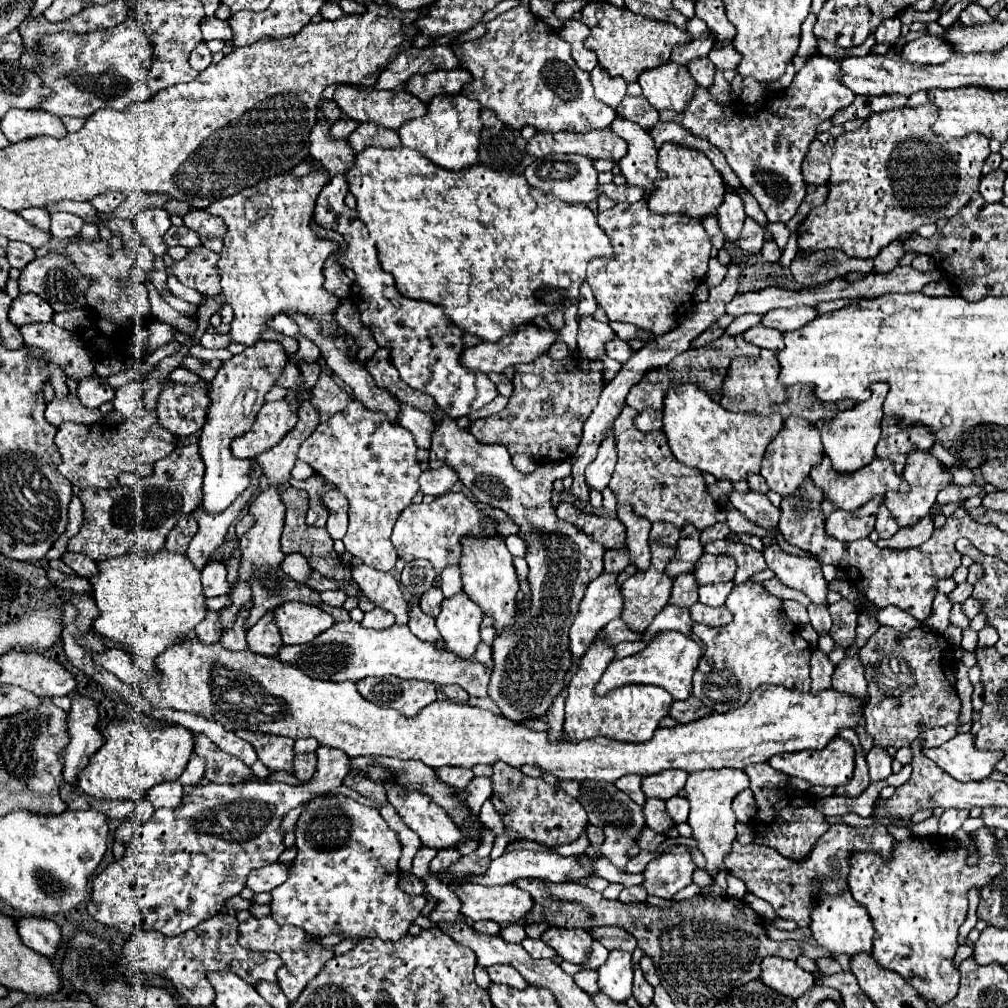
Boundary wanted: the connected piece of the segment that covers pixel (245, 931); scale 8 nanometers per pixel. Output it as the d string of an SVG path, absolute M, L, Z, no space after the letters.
M249 917L245 923L239 925L239 945L245 949L253 949L253 951L273 951L283 959L283 967L277 971L277 979L279 979L279 987L283 989L283 993L287 995L287 999L297 999L299 993L305 989L305 985L319 973L319 969L325 965L325 961L329 961L335 953L331 947L323 947L317 943L317 937L309 935L307 931L293 927L293 925L279 925L275 923L275 919L269 917Z

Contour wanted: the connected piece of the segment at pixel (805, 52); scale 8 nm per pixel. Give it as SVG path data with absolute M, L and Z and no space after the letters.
M809 12L805 23L803 23L803 35L801 35L801 45L797 55L793 57L795 67L803 67L803 63L809 61L813 53L817 53L817 39L813 35L813 25L815 25L815 13Z

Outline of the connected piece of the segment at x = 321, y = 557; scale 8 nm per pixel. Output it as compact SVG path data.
M287 487L281 493L281 501L287 507L285 529L283 529L283 535L281 535L283 553L301 553L301 555L305 555L307 563L311 565L311 569L319 571L323 577L331 577L331 579L337 579L337 581L345 581L345 579L351 581L351 569L349 571L341 571L341 567L337 567L337 553L333 549L333 539L329 537L327 529L309 527L305 523L305 515L307 515L307 509L309 509L309 495L307 495L307 491Z

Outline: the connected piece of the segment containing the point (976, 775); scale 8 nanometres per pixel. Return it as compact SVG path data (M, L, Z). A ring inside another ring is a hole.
M957 733L947 743L923 749L933 763L957 781L983 781L991 775L995 763L1005 755L1003 751L981 751L975 747L973 733Z

